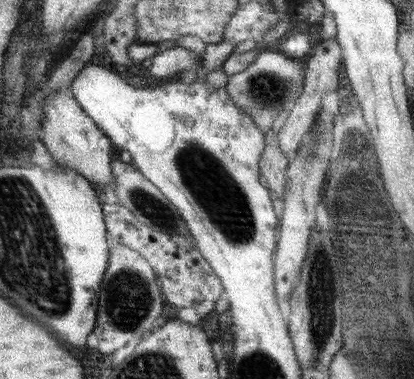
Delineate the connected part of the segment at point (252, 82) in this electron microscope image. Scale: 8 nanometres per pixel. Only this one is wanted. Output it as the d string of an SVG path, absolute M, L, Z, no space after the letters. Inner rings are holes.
M321 23L307 29L307 39L311 43L311 51L303 59L291 59L291 57L285 57L285 53L275 53L275 51L261 49L259 55L253 59L253 63L247 69L243 69L243 71L239 71L239 73L235 73L227 79L227 85L223 89L227 91L231 101L255 121L259 131L269 133L271 129L275 129L277 123L281 123L285 119L285 115L287 115L285 113L285 103L291 101L291 95L297 91L299 83L303 81L303 71L301 69L305 69L305 63L315 53L317 43L321 41L319 31L317 31L319 25Z

